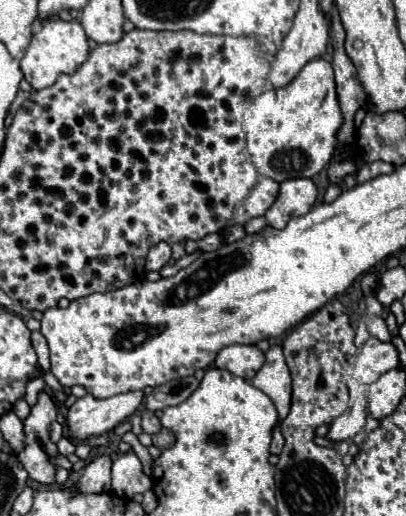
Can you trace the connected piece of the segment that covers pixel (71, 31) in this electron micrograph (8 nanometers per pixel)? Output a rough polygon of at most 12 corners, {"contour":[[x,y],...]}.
{"contour":[[49,19],[21,71],[33,89],[73,73],[89,55],[83,25]]}

